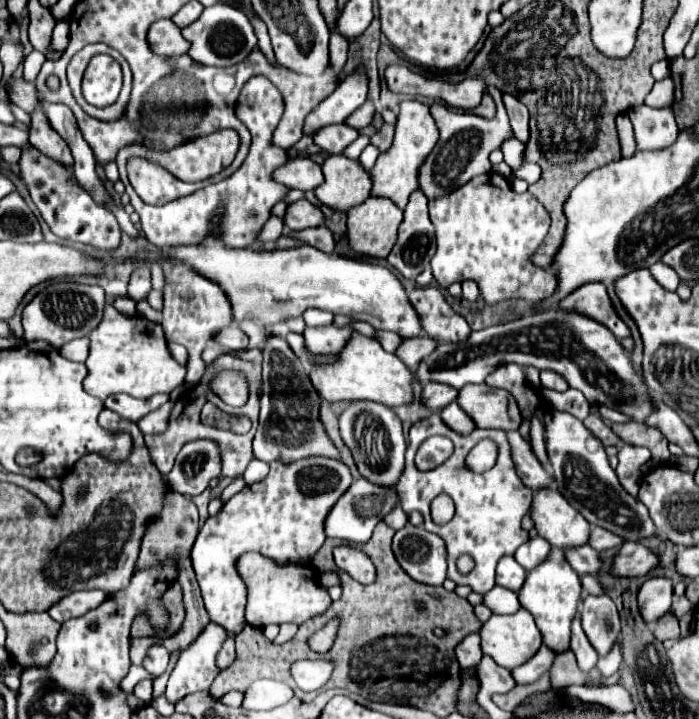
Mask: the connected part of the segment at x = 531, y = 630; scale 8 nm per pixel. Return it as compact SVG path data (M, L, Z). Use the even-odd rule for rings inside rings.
M519 609L515 615L491 615L479 635L481 651L509 669L525 663L541 647L541 635L525 609Z

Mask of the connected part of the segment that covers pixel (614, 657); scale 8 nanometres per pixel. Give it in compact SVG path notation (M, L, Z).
M615 645L615 647L613 647L613 651L611 651L607 657L599 659L597 669L601 671L601 675L603 675L603 677L611 677L611 675L619 669L619 665L621 665L621 651L619 651L619 647Z

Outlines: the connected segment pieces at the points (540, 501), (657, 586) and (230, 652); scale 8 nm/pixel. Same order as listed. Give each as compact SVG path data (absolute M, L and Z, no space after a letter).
M555 487L533 493L529 515L539 537L547 539L553 547L567 549L587 543L589 523L581 519L581 513Z
M665 577L647 579L637 595L639 611L645 623L655 623L657 619L661 619L661 615L665 615L671 609L671 601L673 601L673 585L671 579Z
M227 638L222 645L216 657L216 665L219 669L223 670L227 668L227 665L231 665L235 660L235 641L234 638Z

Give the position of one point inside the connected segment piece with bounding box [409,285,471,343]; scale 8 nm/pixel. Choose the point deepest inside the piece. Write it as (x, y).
(439, 321)

